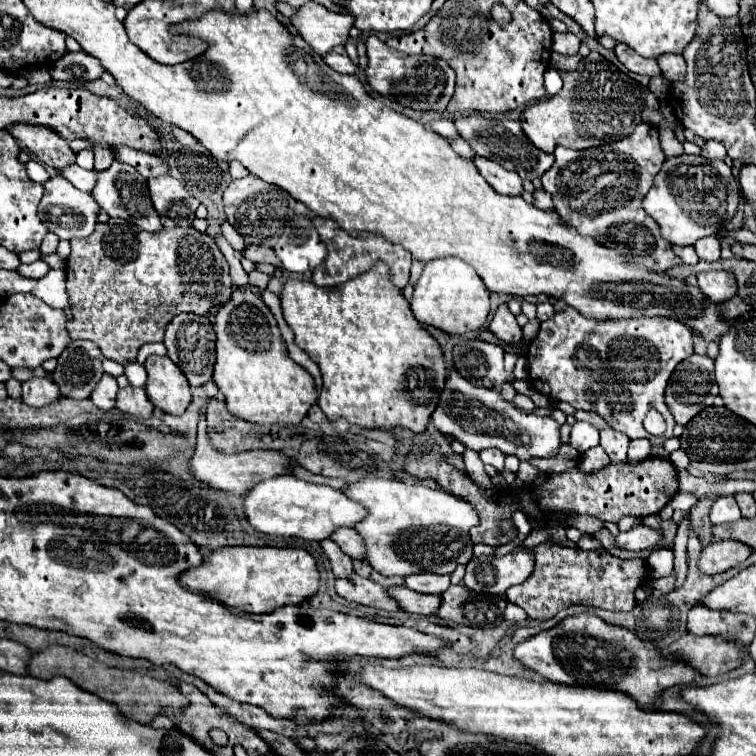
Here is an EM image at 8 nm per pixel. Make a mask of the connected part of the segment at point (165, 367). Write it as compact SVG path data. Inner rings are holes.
M148 356L144 368L148 372L144 390L154 406L166 414L184 414L192 396L182 370L168 356Z

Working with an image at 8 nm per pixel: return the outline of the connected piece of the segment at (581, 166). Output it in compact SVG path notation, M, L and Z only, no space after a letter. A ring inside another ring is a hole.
M640 124L630 136L618 142L588 150L556 146L554 158L556 162L542 176L542 184L544 190L552 194L556 212L568 226L574 226L582 236L596 238L602 246L624 244L624 248L616 250L632 264L640 264L652 272L666 272L680 264L680 258L672 252L672 244L662 238L660 228L642 208L642 200L650 190L654 176L666 160L658 128Z

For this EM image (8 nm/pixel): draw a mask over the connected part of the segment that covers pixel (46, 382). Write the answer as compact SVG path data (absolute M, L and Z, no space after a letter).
M30 378L26 382L22 382L22 400L28 406L34 408L42 408L48 406L50 402L54 402L60 396L56 384L50 378Z

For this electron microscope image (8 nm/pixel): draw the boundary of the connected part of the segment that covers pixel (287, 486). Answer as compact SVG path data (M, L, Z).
M280 474L256 484L244 494L242 510L250 526L270 536L296 536L304 540L324 540L338 526L354 526L366 516L366 508L346 498L340 490L298 480L292 474Z

